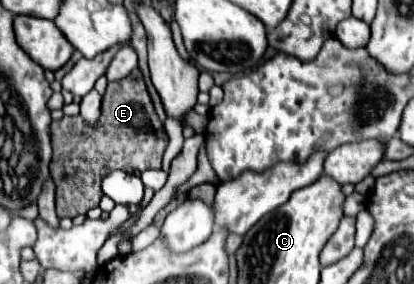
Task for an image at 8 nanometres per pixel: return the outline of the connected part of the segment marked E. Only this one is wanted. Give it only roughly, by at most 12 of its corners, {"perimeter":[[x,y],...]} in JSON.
{"perimeter":[[136,68],[102,116],[50,126],[56,212],[98,206],[100,170],[160,168],[168,134]]}

